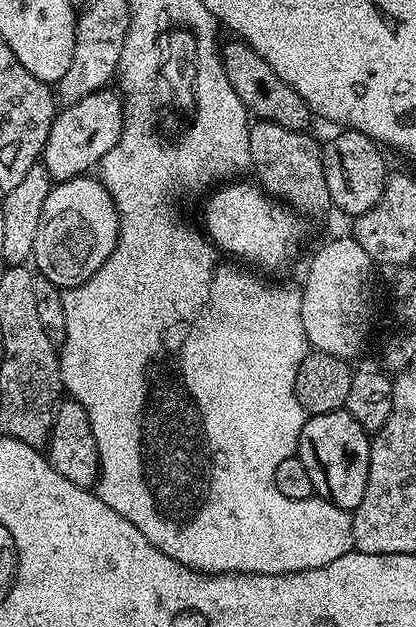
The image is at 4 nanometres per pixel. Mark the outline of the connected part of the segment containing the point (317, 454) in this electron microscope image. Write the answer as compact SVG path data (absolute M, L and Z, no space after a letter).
M346 408L328 413L312 413L301 427L297 455L309 471L315 488L314 496L331 501L339 509L353 511L365 499L365 483L369 483L369 451L371 437L349 415Z

